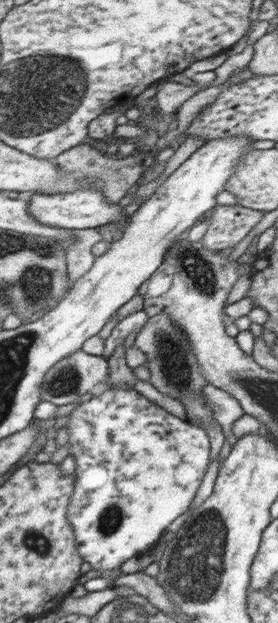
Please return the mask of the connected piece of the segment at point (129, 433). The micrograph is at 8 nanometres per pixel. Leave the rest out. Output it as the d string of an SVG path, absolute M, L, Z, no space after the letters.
M108 385L104 389L87 396L84 400L80 401L80 406L74 409L69 415L68 425L64 426L70 433L66 446L68 454L75 456L77 467L74 473L75 489L72 495L73 499L67 508L67 519L72 525L75 543L84 562L88 562L94 570L105 572L102 576L109 577L119 572L120 567L126 560L138 557L148 550L152 550L159 543L163 534L165 534L168 525L172 524L178 516L184 514L190 508L209 467L210 438L201 427L192 425L188 420L181 420L179 417L168 413L134 389L120 389L112 385Z

